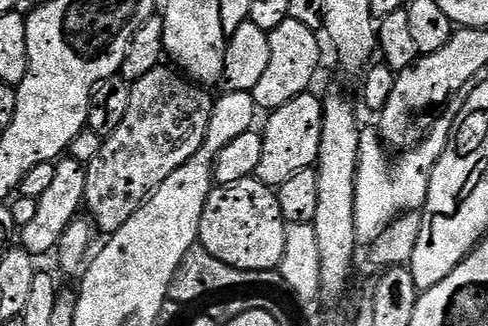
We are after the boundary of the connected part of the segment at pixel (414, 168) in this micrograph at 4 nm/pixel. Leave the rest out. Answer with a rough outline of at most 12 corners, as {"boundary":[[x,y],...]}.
{"boundary":[[376,129],[361,130],[355,236],[368,248],[420,211],[450,131],[430,130],[389,167]]}

